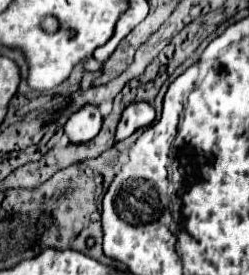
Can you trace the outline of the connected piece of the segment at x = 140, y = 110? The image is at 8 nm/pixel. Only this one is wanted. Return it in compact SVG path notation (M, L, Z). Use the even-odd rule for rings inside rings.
M131 103L131 105L123 111L123 117L121 117L119 125L117 125L115 143L127 139L127 137L133 135L137 129L147 127L153 119L155 119L155 111L153 111L147 103Z

